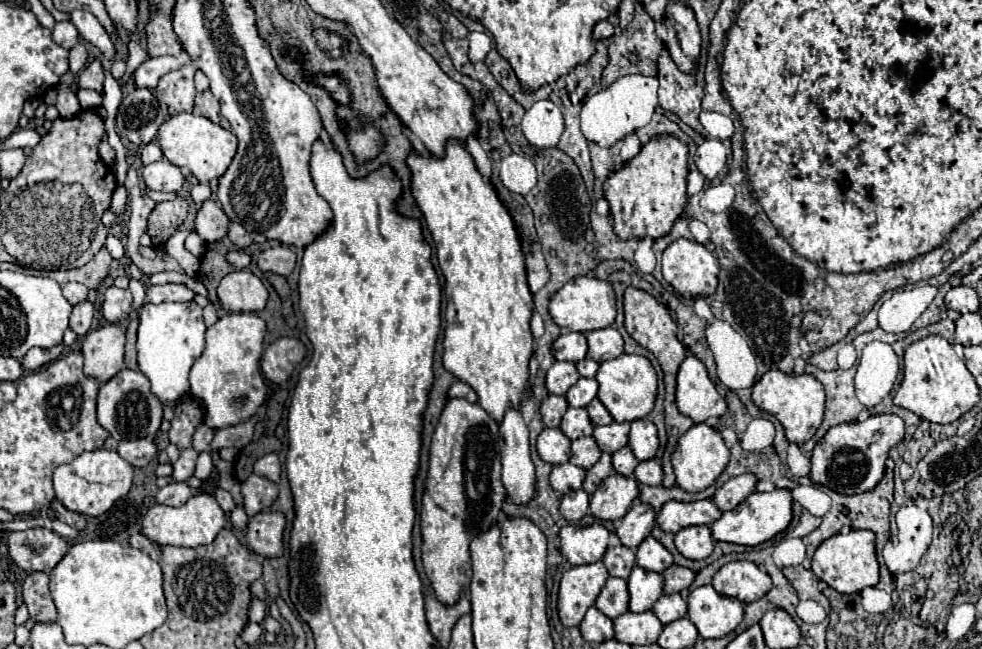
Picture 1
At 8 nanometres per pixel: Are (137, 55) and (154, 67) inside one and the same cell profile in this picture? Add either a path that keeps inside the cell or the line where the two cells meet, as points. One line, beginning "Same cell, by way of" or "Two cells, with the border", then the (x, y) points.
Two cells, with the border (131, 80), (132, 75), (137, 71), (137, 68), (141, 64), (143, 64), (145, 60), (148, 60), (148, 57)

